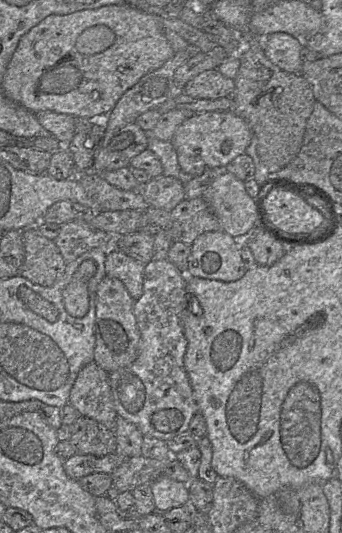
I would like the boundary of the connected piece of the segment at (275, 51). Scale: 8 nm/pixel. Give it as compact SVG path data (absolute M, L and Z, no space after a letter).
M276 32L263 39L266 57L280 69L299 74L303 61L300 56L304 41L284 32Z

